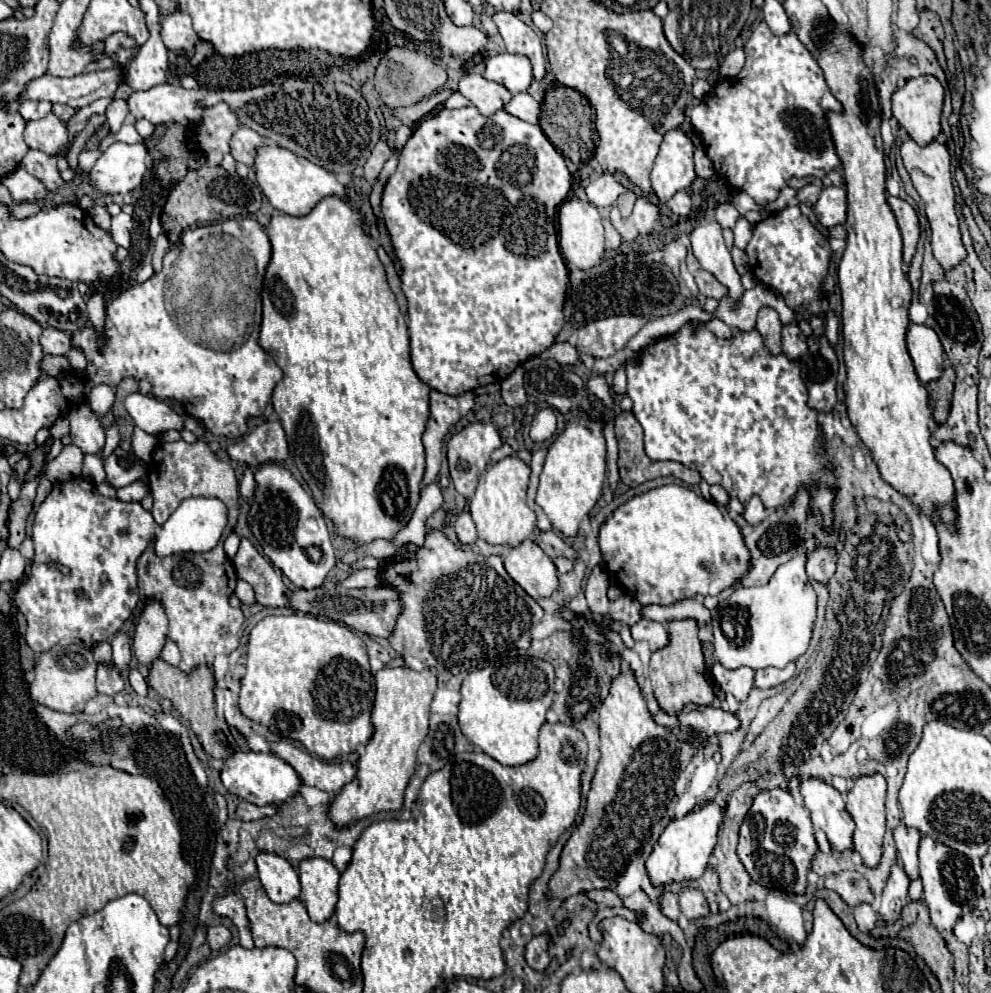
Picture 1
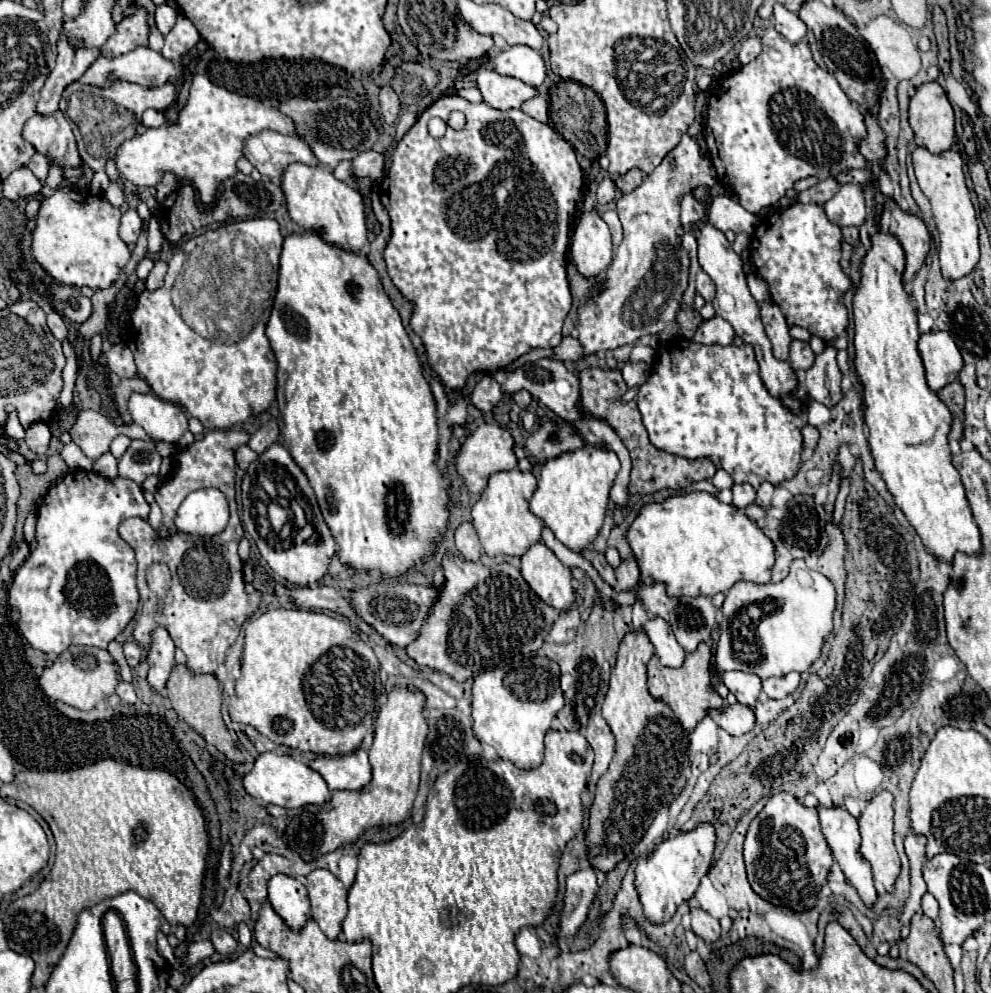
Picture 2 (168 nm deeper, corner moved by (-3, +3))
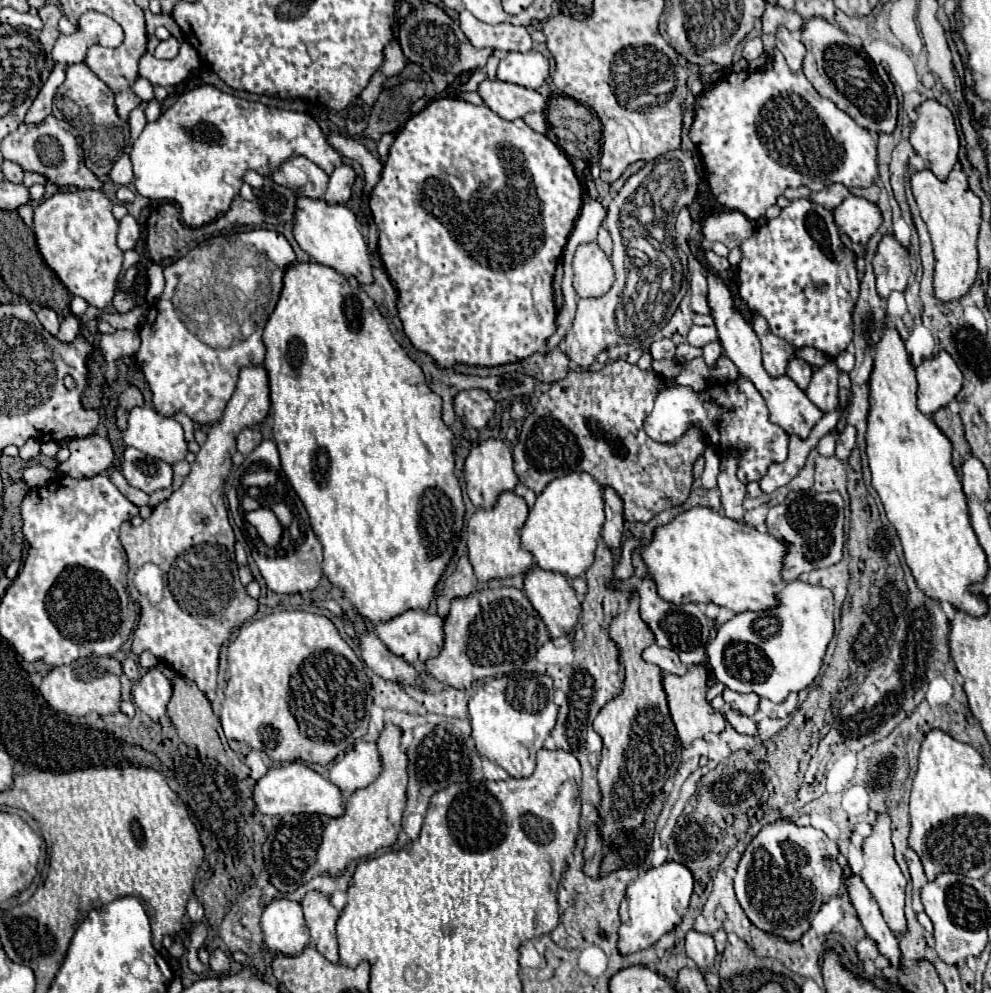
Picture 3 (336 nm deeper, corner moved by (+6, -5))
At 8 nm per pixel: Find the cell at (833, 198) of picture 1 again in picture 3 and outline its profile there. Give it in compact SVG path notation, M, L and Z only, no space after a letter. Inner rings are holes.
M848 196L832 212L838 230L848 234L852 242L860 242L860 244L866 244L882 222L878 206L858 196Z

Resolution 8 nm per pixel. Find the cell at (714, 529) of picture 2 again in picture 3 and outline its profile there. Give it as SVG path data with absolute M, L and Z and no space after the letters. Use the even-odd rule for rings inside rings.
M696 506L674 516L668 524L658 526L652 534L650 544L642 548L640 556L648 568L648 574L656 582L660 598L672 604L714 602L732 612L746 612L746 610L764 610L776 604L774 586L782 580L780 566L784 552L786 546L776 538L772 538L770 534L760 534L756 528L726 518L712 508Z

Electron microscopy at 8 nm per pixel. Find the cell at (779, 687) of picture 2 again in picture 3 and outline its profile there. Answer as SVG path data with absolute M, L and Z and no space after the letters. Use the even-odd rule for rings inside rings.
M792 692L784 702L774 704L770 700L760 700L760 710L768 716L768 718L786 718L794 708L798 706L798 694Z

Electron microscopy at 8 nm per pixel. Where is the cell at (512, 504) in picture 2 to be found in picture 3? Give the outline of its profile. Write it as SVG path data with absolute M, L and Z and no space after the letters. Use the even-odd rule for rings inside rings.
M500 492L492 508L474 512L474 516L468 520L466 532L468 532L468 560L478 580L524 574L532 566L534 556L530 556L530 552L526 552L520 542L520 528L526 522L526 516L528 504L522 496L514 492Z

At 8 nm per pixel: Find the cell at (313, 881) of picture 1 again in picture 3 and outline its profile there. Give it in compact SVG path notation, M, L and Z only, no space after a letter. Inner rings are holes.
M308 892L302 900L304 918L312 936L316 950L330 962L338 962L338 944L336 944L336 920L338 910L330 904L330 898L320 892Z

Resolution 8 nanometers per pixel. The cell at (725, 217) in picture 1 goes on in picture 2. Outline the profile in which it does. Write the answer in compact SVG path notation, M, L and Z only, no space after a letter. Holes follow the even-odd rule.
M717 196L712 200L707 220L717 230L721 230L721 232L733 230L735 234L739 234L739 232L753 234L753 230L757 226L757 216L747 212L739 202L731 200L729 196Z

